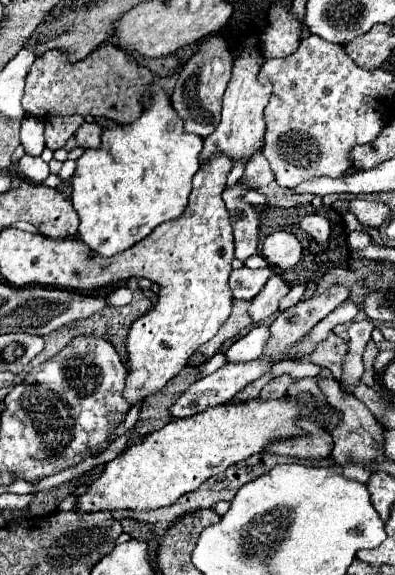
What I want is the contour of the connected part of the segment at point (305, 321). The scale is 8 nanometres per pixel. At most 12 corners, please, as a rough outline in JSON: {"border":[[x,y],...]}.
{"border":[[332,286],[298,302],[270,324],[260,358],[280,362],[322,318],[346,302],[348,290]]}

